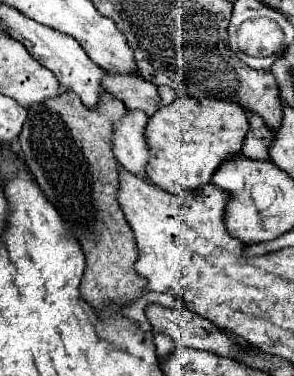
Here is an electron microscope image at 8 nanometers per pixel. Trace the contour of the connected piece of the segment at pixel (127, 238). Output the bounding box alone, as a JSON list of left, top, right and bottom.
[19,91,145,311]

